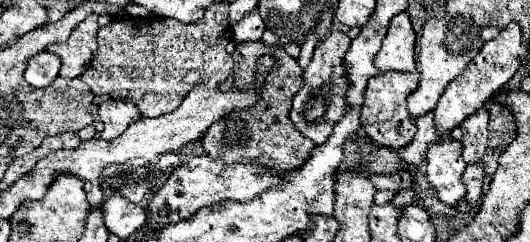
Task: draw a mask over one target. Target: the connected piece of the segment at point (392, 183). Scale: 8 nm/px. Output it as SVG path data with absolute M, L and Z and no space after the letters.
M397 172L395 176L369 176L369 180L377 190L391 190L395 194L413 186L409 172Z

